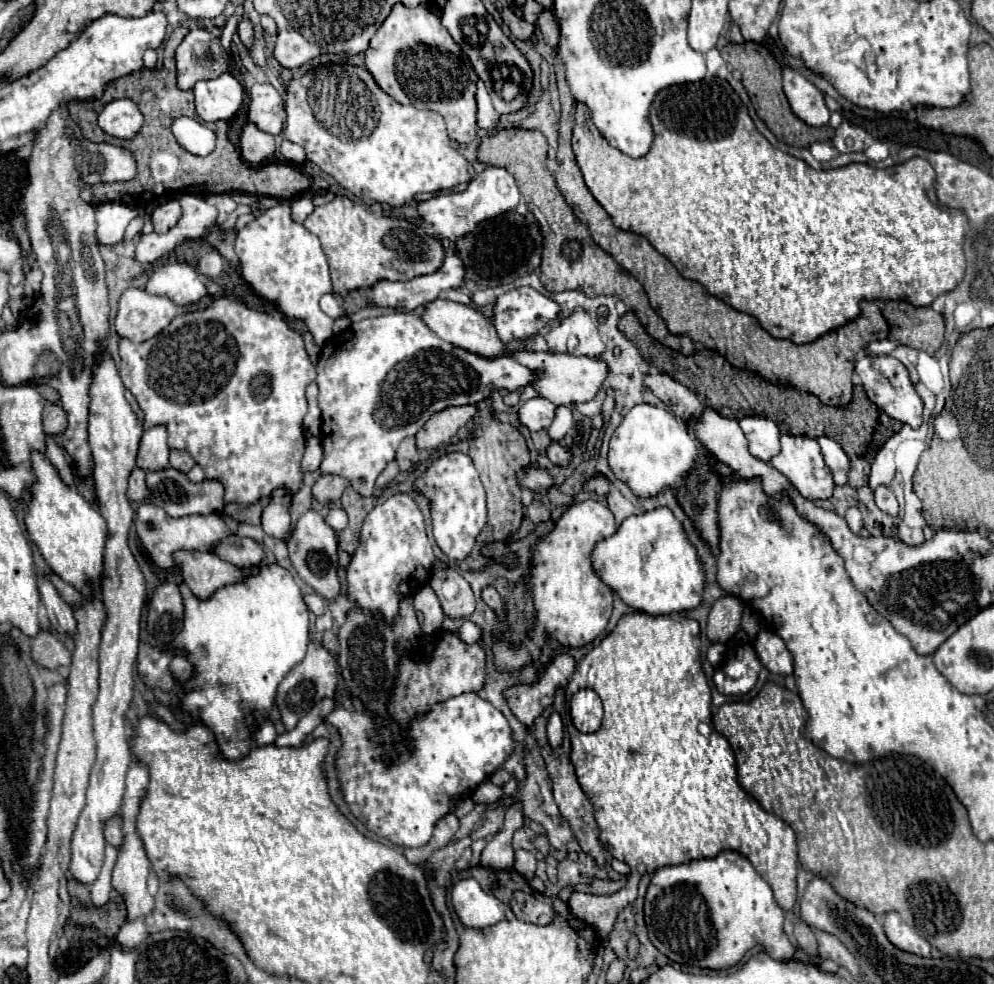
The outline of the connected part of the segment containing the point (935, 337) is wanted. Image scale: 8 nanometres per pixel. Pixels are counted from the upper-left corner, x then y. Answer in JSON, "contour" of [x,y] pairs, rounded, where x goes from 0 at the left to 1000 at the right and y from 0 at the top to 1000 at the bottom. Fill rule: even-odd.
{"contour":[[[896,305],[888,311],[888,321],[896,329],[896,339],[894,339],[896,346],[910,350],[910,352],[916,352],[921,356],[931,356],[933,360],[941,360],[947,354],[949,337],[951,337],[951,325],[937,311],[923,313],[923,311],[916,311],[914,307],[898,307]]]}

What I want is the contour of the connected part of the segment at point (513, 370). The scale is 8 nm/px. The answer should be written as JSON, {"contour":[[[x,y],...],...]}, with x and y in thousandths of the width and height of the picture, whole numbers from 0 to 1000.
{"contour":[[[393,317],[379,323],[355,327],[351,335],[337,339],[323,356],[319,368],[319,392],[323,415],[323,482],[341,482],[353,490],[363,504],[375,504],[377,486],[397,465],[405,445],[418,443],[420,437],[436,423],[452,413],[482,411],[498,396],[526,396],[536,390],[542,378],[528,374],[520,366],[486,364],[482,360],[460,354],[438,341],[422,321],[411,317]]]}

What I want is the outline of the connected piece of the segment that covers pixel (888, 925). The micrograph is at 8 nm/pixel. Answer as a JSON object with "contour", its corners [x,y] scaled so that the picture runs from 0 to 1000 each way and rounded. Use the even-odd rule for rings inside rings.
{"contour":[[[892,927],[888,941],[890,941],[892,953],[904,965],[910,965],[910,967],[916,967],[923,972],[935,972],[935,967],[937,967],[935,957],[929,951],[925,951],[916,941],[912,941],[902,927]]]}

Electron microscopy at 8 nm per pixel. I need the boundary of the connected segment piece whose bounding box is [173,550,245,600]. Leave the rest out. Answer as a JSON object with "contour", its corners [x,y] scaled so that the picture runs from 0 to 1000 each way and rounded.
{"contour":[[[178,559],[174,567],[178,573],[176,579],[184,585],[192,602],[202,610],[210,608],[216,600],[224,598],[226,593],[234,593],[246,587],[246,583],[238,575],[224,571],[212,561]]]}

